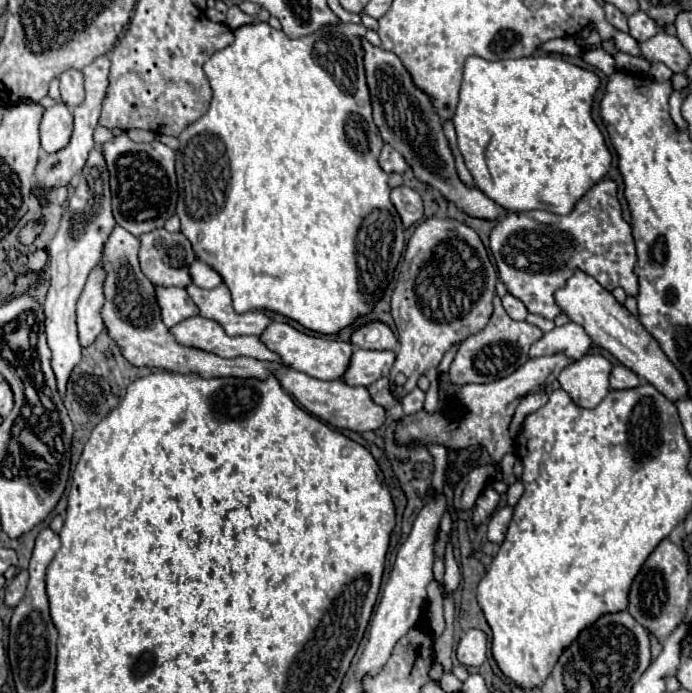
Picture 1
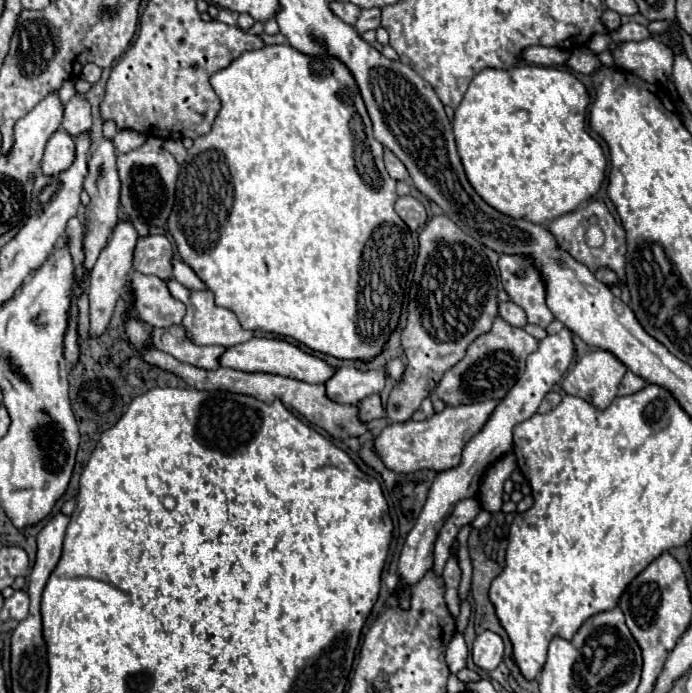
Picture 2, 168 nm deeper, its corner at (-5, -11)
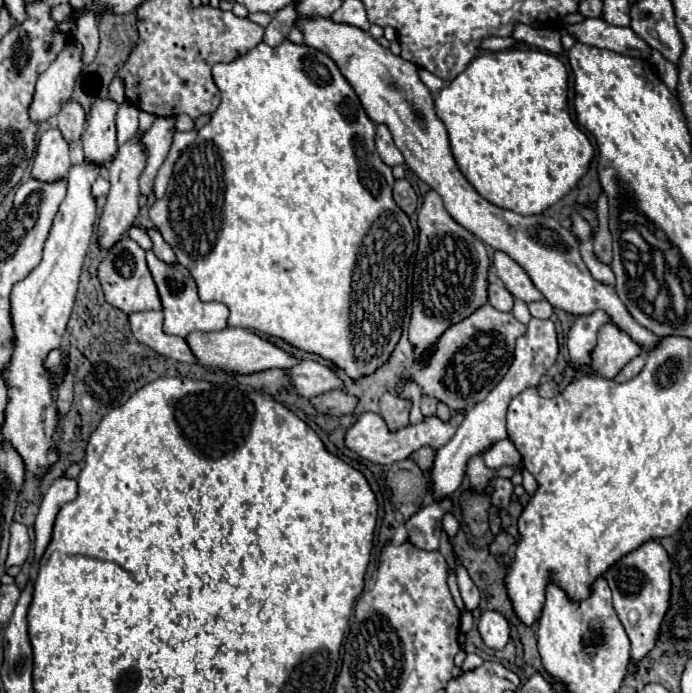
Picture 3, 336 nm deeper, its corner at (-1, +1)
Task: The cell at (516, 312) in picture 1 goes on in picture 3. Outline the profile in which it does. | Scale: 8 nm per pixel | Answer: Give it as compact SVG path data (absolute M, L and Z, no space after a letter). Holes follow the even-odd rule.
M489 284L487 286L487 294L489 294L489 304L501 312L511 312L513 308L513 296L511 292L503 286L503 284Z

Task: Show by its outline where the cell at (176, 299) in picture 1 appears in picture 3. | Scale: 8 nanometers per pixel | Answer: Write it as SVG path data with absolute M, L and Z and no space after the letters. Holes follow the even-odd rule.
M123 236L119 242L113 244L113 248L109 248L105 252L105 256L101 258L101 262L97 266L97 278L101 282L105 300L111 306L115 306L127 314L141 312L141 310L161 310L159 292L151 278L147 262L145 262L145 250L129 236Z

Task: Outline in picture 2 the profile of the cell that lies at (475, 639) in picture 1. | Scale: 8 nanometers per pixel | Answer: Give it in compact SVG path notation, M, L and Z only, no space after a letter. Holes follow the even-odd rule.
M481 632L473 642L473 664L489 672L501 664L503 658L503 640L495 632Z

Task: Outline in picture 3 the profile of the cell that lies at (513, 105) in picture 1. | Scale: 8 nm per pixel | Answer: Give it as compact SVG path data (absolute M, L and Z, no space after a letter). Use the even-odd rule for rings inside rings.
M509 48L509 50L503 50L503 52L479 52L477 58L473 58L469 62L469 66L435 96L435 112L437 112L437 116L441 118L441 122L445 124L447 132L449 132L451 152L455 148L455 162L457 162L459 170L463 172L463 176L471 182L471 186L485 200L489 200L491 204L495 204L499 208L513 210L513 212L523 214L523 216L541 214L543 210L547 210L549 206L553 206L555 202L559 202L565 194L569 194L577 186L577 182L583 178L583 174L587 172L589 162L593 158L593 146L591 146L591 142L575 126L575 122L569 116L569 108L567 108L567 68L551 52L543 52L543 50L517 50L517 48Z

